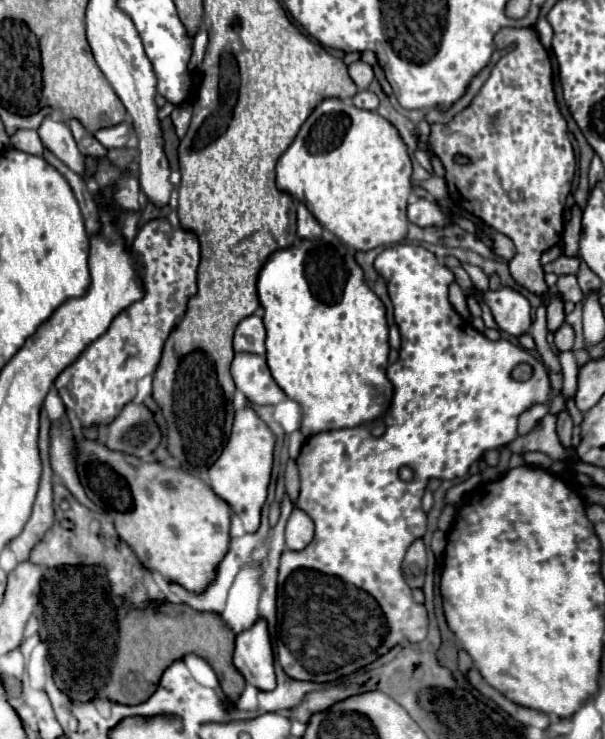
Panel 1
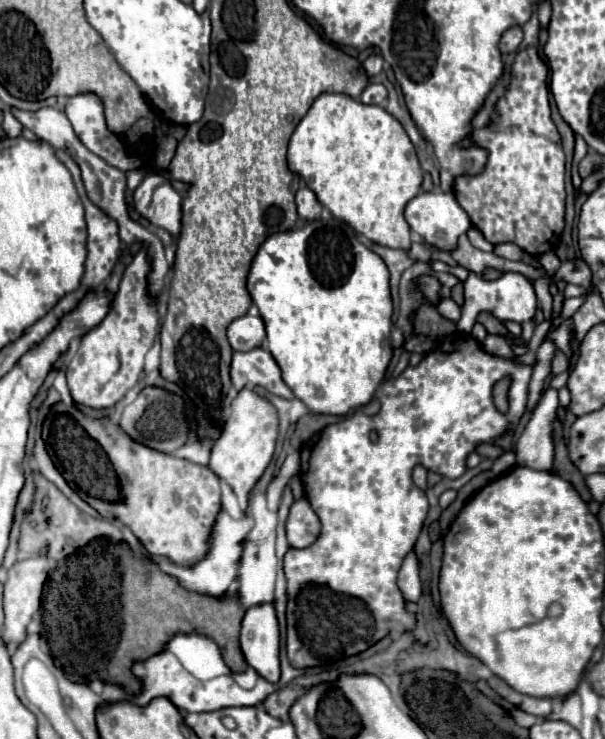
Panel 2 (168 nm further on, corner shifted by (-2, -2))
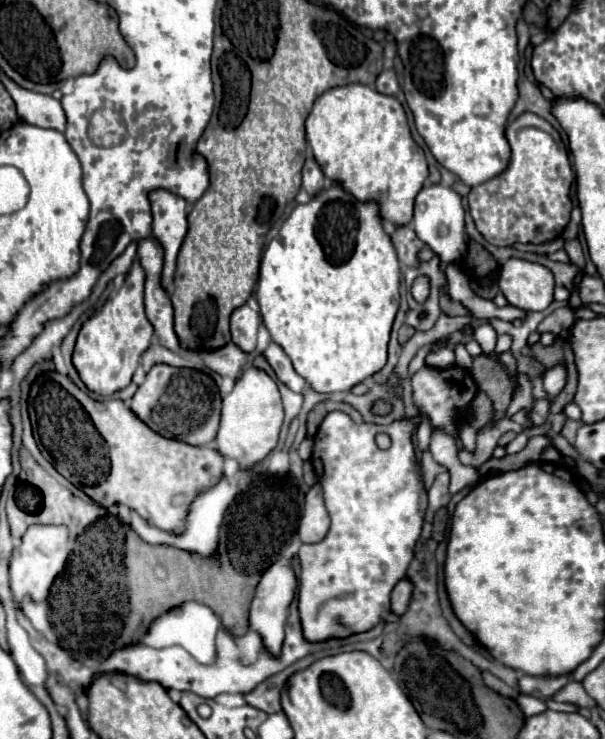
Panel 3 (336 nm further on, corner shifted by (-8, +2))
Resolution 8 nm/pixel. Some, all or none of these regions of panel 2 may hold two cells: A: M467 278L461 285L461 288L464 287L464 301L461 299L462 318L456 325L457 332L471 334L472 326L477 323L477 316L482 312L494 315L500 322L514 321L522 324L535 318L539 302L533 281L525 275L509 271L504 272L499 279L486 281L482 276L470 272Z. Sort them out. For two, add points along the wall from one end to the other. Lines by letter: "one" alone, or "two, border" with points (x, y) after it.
A: one

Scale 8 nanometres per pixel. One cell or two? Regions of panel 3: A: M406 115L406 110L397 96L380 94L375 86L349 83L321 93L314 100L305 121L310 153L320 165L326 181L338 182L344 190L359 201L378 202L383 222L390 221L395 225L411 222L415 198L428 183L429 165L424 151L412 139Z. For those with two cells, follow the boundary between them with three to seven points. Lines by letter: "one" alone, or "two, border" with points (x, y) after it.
A: one

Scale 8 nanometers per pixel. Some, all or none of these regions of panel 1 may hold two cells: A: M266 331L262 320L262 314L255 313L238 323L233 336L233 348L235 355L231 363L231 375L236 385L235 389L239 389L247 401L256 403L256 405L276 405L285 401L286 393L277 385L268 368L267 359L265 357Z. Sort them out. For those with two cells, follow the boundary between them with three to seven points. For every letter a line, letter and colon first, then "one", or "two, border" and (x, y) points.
A: two, border (235, 352), (254, 352), (264, 355)

